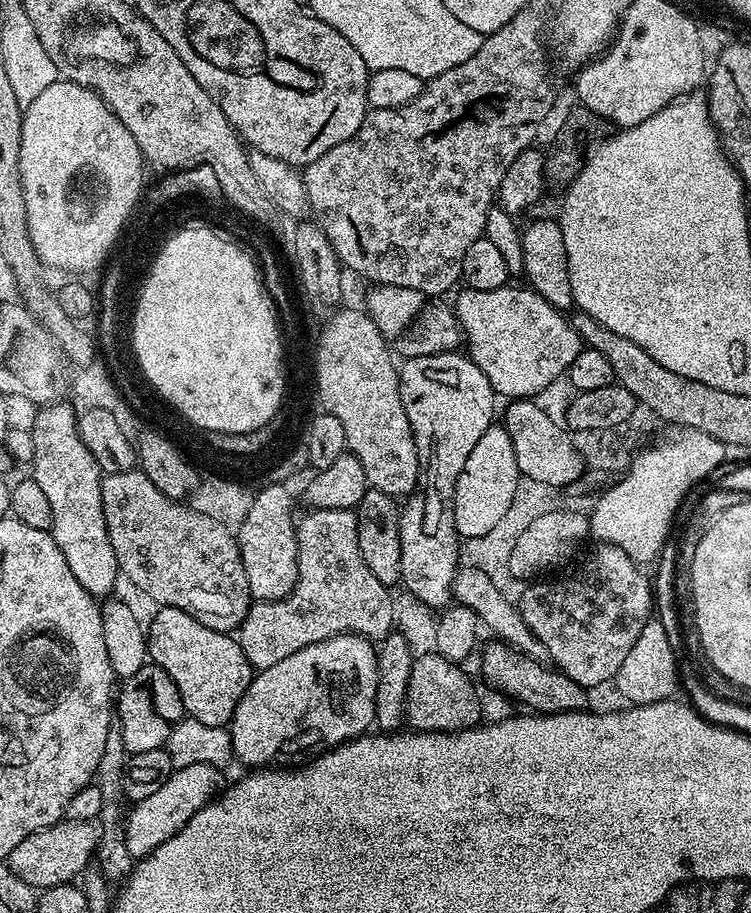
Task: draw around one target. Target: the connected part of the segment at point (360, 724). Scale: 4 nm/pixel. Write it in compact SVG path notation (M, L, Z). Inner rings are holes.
M345 634L314 642L314 646L297 650L295 654L290 654L290 658L274 662L274 666L259 669L253 675L246 694L242 694L230 721L233 757L249 764L249 769L259 770L288 762L284 760L300 756L311 748L331 750L337 744L365 735L376 719L377 655L373 641L355 634Z

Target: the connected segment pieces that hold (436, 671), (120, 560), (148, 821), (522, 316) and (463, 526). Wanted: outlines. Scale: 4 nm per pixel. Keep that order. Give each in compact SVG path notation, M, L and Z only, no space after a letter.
M437 651L422 654L412 661L410 682L406 686L404 715L409 729L417 732L461 732L481 723L476 688L459 663L452 663Z
M132 469L122 474L106 474L101 479L103 514L106 516L107 536L110 538L111 549L114 550L115 562L119 573L124 575L146 596L154 600L154 604L159 607L182 609L191 613L196 620L202 622L207 628L218 630L219 632L231 633L239 629L241 622L252 609L251 592L246 579L245 567L242 566L239 544L236 543L235 535L219 522L194 511L189 505L181 501L175 501L167 497L161 487L153 482L149 476L139 469Z
M209 764L177 768L156 793L150 794L150 798L135 801L127 809L122 833L122 843L130 850L133 858L149 856L159 844L178 834L178 830L182 830L186 822L190 822L195 812L206 807L218 792L216 776L218 769Z
M505 286L498 290L474 290L465 287L464 292L456 296L454 313L456 321L460 323L466 348L468 344L466 355L480 367L482 374L486 374L493 392L501 397L508 396L507 398L534 398L559 375L567 373L568 367L582 350L582 341L565 315L559 309L550 307L531 287L512 287Z
M493 426L478 438L478 443L466 458L466 466L458 478L454 502L454 522L461 537L489 533L500 523L506 521L506 512L514 507L516 487L522 483L518 470L518 458L514 458L514 446L507 428Z

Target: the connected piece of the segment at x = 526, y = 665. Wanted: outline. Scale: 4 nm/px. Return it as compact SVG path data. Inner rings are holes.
M492 638L485 646L484 653L480 656L480 672L490 687L529 704L532 707L529 709L536 714L549 716L555 712L579 712L589 707L589 693L582 685L566 678L566 674L553 670L547 663L519 652L499 638Z

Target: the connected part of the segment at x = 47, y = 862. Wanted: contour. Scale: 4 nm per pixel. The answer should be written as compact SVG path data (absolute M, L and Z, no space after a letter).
M65 818L59 824L43 828L22 838L22 842L18 842L18 846L14 846L14 850L10 850L6 861L7 866L18 878L22 878L22 882L26 882L26 886L30 886L34 890L73 883L77 879L75 876L91 860L93 863L94 857L97 855L96 832L98 836L98 828L95 823L78 822Z

